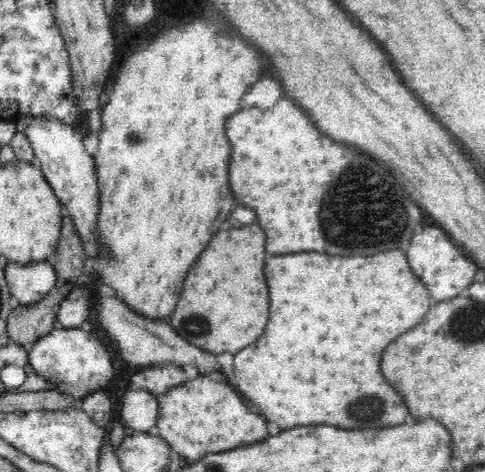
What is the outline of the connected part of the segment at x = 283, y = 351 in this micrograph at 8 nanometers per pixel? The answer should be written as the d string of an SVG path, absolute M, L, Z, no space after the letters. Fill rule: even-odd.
M400 250L382 252L376 256L324 256L320 252L300 252L300 254L288 254L288 256L274 256L266 262L264 274L268 276L268 288L270 288L270 320L264 330L264 334L250 344L248 348L240 350L233 359L234 376L239 391L246 394L254 406L268 418L268 422L276 422L282 430L294 428L294 426L308 426L308 424L336 424L338 428L384 428L384 424L402 424L408 418L408 408L404 406L404 400L394 392L394 388L386 382L386 378L380 374L380 358L384 348L406 330L414 328L422 322L422 318L430 310L430 296L424 284L412 276L412 270L408 268L406 254Z

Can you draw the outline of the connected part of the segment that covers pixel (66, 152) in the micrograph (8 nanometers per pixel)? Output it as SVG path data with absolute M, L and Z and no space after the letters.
M30 116L17 122L16 130L24 133L30 147L34 151L34 158L43 176L51 186L63 210L72 216L73 224L78 228L77 234L84 242L96 242L96 214L99 212L100 195L99 184L94 171L94 159L84 149L84 138L73 125L62 123L48 117Z

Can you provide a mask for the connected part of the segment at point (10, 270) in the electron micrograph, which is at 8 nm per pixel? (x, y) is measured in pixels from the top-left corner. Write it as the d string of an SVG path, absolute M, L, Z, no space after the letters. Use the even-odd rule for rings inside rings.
M48 261L31 265L3 262L5 279L15 306L33 305L56 288L57 274Z

